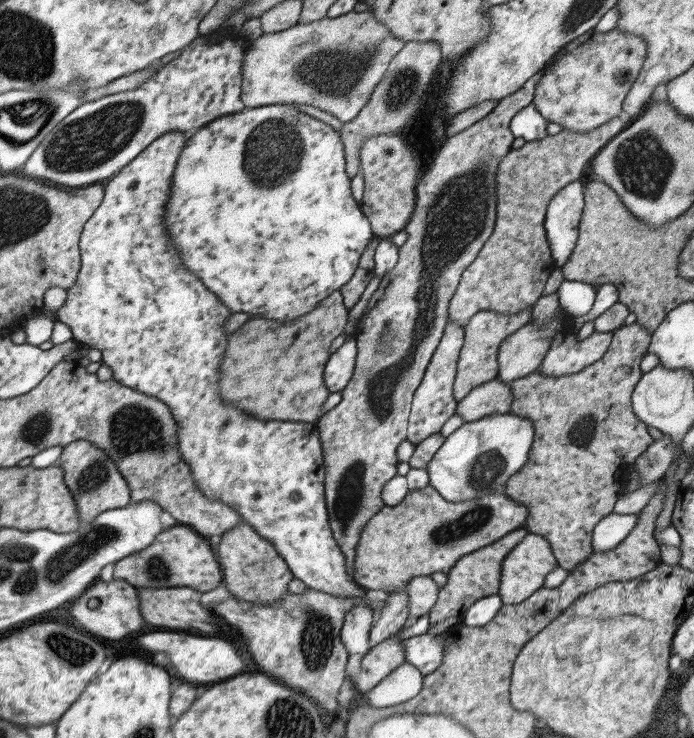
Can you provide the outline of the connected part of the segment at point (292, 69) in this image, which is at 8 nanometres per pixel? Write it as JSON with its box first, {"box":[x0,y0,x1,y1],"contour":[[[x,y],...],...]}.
{"box":[242,11,404,123],"contour":[[[350,11],[338,18],[326,16],[310,24],[296,24],[282,32],[263,34],[244,52],[242,102],[246,109],[278,104],[310,104],[336,116],[342,123],[350,122],[368,104],[389,63],[404,45],[404,41],[394,38],[388,26],[369,11]]]}

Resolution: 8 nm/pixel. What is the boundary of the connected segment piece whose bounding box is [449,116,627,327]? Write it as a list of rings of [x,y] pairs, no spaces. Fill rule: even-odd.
[[[616,116],[590,132],[562,130],[554,136],[546,135],[539,141],[525,142],[522,148],[511,149],[501,159],[495,177],[500,216],[496,216],[496,228],[480,250],[478,258],[462,274],[456,292],[450,299],[450,319],[465,327],[478,311],[514,314],[533,305],[544,295],[548,276],[554,270],[554,260],[550,256],[544,232],[546,206],[549,206],[558,190],[579,180],[588,162],[626,125],[622,117]]]

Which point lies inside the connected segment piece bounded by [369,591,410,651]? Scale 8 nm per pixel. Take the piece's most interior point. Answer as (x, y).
(391, 617)

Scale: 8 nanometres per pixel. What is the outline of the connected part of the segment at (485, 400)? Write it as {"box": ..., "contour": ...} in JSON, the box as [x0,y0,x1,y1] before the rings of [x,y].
{"box":[456,378,514,423],"contour":[[[496,378],[473,388],[458,402],[456,412],[465,423],[475,422],[490,414],[508,413],[512,400],[514,400],[513,389]]]}

